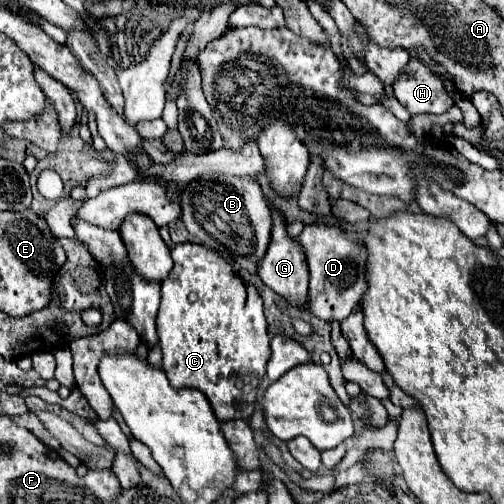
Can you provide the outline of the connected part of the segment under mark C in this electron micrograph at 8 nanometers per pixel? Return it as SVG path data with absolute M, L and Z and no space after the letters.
M177 244L171 250L173 270L161 284L161 308L157 314L157 334L163 352L163 372L173 388L195 388L207 396L221 422L249 420L255 410L257 390L265 378L265 364L271 356L263 302L255 286L243 282L229 262L201 244Z

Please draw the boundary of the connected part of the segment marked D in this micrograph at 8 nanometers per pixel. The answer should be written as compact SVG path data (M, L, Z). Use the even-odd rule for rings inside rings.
M305 226L297 242L301 244L307 264L309 264L309 312L321 320L345 320L357 306L367 290L365 284L365 248L349 238L337 226Z

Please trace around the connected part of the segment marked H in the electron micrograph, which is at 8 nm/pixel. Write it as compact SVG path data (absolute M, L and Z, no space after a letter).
M417 58L409 60L405 72L393 82L393 90L411 114L445 114L453 106L443 80Z

